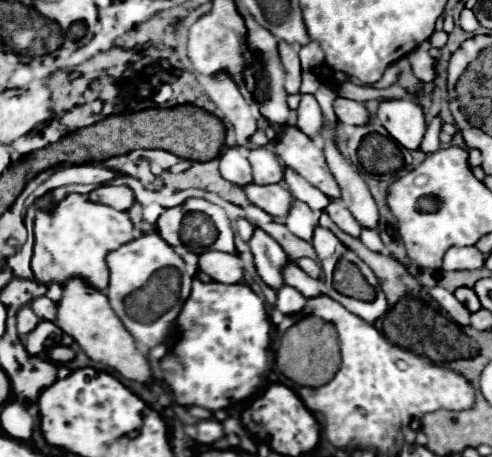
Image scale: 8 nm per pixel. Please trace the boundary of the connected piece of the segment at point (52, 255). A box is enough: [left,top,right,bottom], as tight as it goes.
[31,195,133,289]

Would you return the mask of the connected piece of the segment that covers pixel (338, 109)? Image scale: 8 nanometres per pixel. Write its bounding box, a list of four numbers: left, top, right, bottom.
[333,97,369,125]

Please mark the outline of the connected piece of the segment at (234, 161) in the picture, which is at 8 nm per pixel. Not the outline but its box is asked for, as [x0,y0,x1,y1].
[219,147,253,185]

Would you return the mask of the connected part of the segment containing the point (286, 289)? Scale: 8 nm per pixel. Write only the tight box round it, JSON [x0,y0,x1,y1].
[277,285,305,315]

